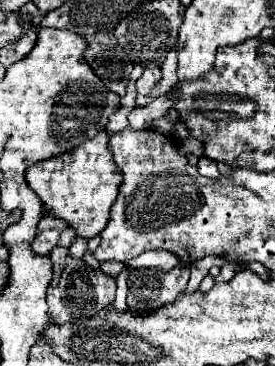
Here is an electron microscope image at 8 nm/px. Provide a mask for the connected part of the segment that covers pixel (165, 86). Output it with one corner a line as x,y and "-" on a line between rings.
172,49
170,53
168,53
168,57
166,57
166,61
164,61
164,65
162,65
162,79
158,81
158,85
154,87
154,91
150,93
150,95
144,96
138,94
136,97
136,103
140,106
145,106
153,102
156,98
160,97
160,95
164,95
166,91
170,91
170,87
174,87
176,85
176,49

